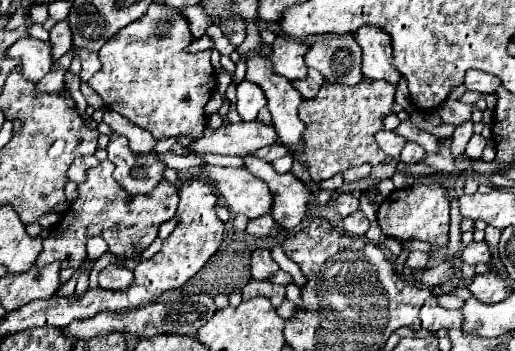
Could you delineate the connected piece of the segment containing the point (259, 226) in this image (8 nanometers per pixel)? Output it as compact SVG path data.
M271 215L267 217L255 217L249 221L247 225L247 233L255 235L255 237L269 237L269 235L277 235L281 229L275 225L275 221L271 219Z

